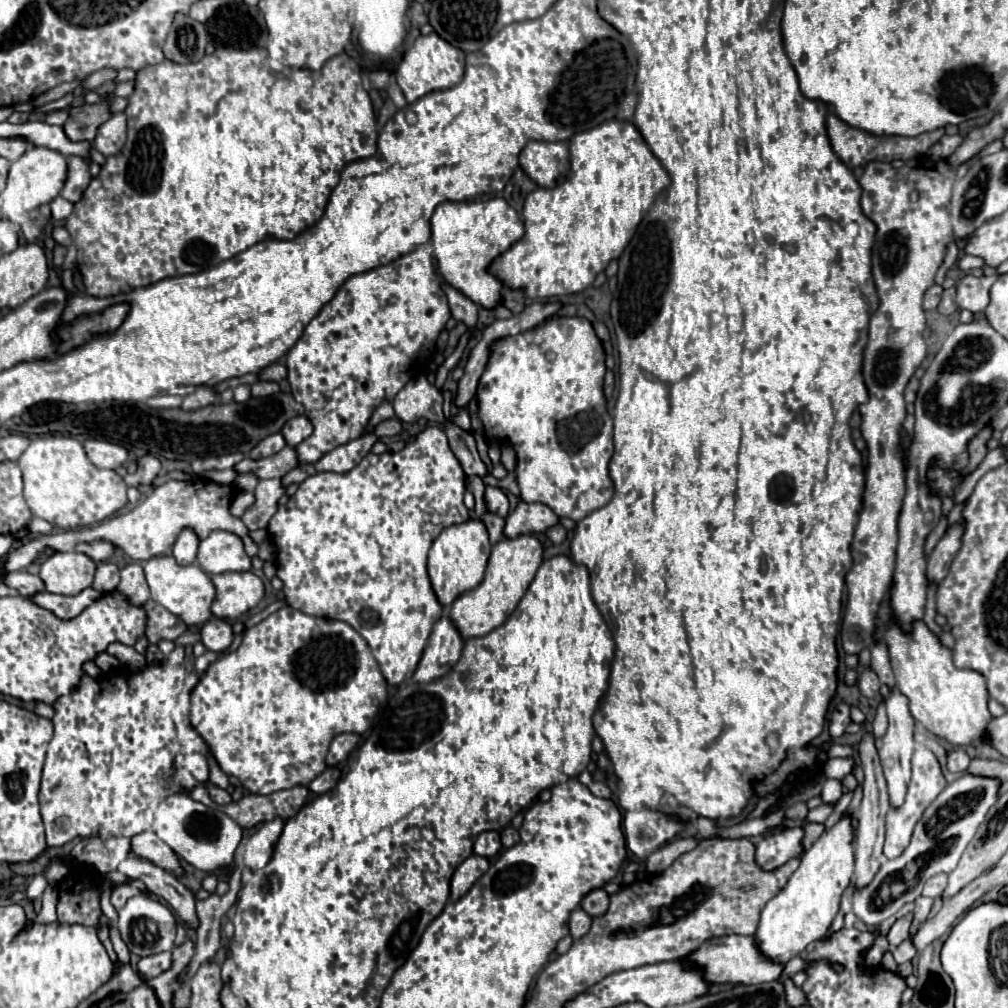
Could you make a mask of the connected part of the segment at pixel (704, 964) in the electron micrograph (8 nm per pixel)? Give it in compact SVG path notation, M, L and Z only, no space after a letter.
M728 935L722 939L710 939L696 953L688 955L688 959L704 971L704 977L710 983L756 985L756 983L766 983L766 981L778 981L784 971L784 963L778 963L766 957L758 947L756 937L752 935Z

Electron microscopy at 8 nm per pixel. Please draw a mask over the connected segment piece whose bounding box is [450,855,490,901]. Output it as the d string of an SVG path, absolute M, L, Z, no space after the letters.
M470 855L454 873L452 885L450 885L450 897L452 901L458 901L486 871L488 871L488 859L480 855Z

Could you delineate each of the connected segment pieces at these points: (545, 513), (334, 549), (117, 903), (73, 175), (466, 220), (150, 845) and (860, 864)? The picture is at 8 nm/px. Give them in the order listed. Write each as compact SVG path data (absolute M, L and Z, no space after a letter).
M520 503L504 525L504 537L518 537L526 533L544 533L548 527L558 523L558 515L542 503Z
M428 427L424 429L420 435L416 435L414 441L410 441L402 451L398 453L382 453L382 455L374 455L368 453L352 471L348 473L318 473L314 477L308 477L300 483L298 491L290 497L290 501L286 505L280 505L280 509L276 511L276 515L272 517L270 525L268 525L268 535L272 539L272 543L278 547L278 577L284 583L284 595L290 607L306 613L306 615L314 615L314 617L332 617L344 623L350 623L370 645L374 659L380 665L380 671L384 675L384 679L390 685L400 685L406 679L412 679L414 675L414 667L418 667L418 659L422 657L422 651L426 649L426 639L430 637L432 625L440 619L444 607L438 603L428 573L426 573L426 557L428 557L428 549L432 545L432 541L438 537L438 533L450 525L458 525L470 519L468 509L464 507L464 481L466 475L462 471L460 461L456 459L456 455L452 453L446 433L440 427Z
M118 885L114 891L112 891L112 905L116 907L116 909L120 909L124 903L126 903L126 899L130 899L132 895L138 895L140 891L136 889L136 887L132 887L132 885Z
M70 155L68 157L68 177L66 177L66 185L64 185L64 189L62 189L60 195L64 199L76 203L82 197L84 189L88 187L88 183L90 183L88 163L82 157L78 157L78 155Z
M502 197L490 201L446 201L436 207L430 223L430 243L434 247L438 273L444 282L484 309L494 309L500 305L504 283L488 269L496 257L508 251L510 245L524 235L524 223L520 221L518 213Z
M144 831L144 833L138 833L132 837L132 853L140 859L158 863L158 867L162 867L174 875L182 873L176 853L162 839L158 839L156 833L152 833L152 831Z
M864 735L862 743L860 743L860 763L864 769L864 799L862 805L856 813L858 817L858 829L856 829L856 873L854 873L854 887L860 891L862 887L866 887L866 883L870 883L870 879L874 879L874 875L878 873L880 867L880 853L884 849L884 839L886 839L886 813L890 811L890 803L888 803L888 791L886 791L886 779L882 773L882 765L874 747L874 737L872 735Z

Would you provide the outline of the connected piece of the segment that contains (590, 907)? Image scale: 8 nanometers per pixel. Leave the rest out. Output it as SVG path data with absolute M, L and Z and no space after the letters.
M594 889L588 895L584 895L582 899L582 909L590 915L590 917L598 917L604 915L608 909L608 893L604 889Z

